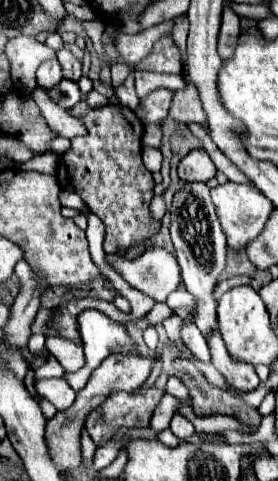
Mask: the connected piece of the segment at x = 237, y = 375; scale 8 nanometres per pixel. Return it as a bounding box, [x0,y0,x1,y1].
[208,332,260,392]

